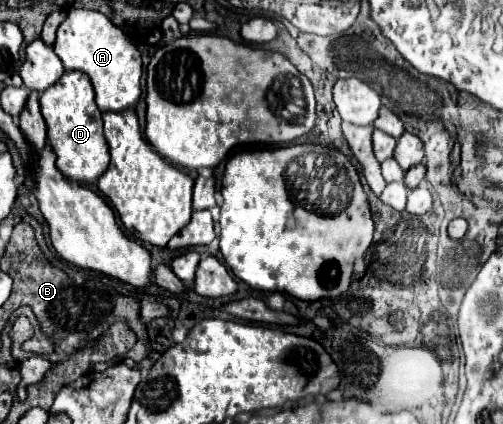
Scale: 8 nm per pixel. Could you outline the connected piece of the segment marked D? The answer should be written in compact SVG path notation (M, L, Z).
M64 72L54 86L40 94L40 108L48 126L48 142L56 154L56 168L76 182L92 182L102 176L108 168L110 152L102 134L102 112L94 102L90 78L82 72Z

